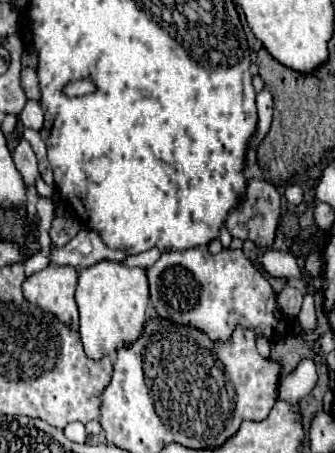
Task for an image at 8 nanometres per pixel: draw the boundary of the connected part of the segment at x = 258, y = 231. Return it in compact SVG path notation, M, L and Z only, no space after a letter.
M248 180L244 202L234 208L226 220L232 238L252 240L262 250L274 244L276 228L282 214L280 192L264 180Z

